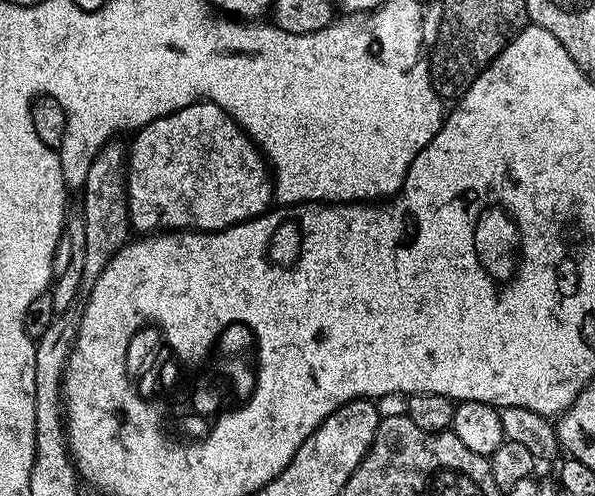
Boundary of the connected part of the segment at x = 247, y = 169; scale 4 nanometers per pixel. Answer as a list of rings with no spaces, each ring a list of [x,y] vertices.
[[[194,102],[191,106],[178,107],[175,114],[169,114],[163,118],[157,118],[155,122],[149,122],[133,135],[134,147],[129,147],[126,156],[126,208],[128,211],[128,222],[138,232],[181,232],[184,230],[223,230],[229,226],[235,226],[246,222],[250,218],[258,218],[267,210],[271,209],[274,198],[274,184],[272,181],[272,170],[262,151],[256,143],[243,132],[241,126],[234,121],[224,108],[220,108],[211,102]]]

